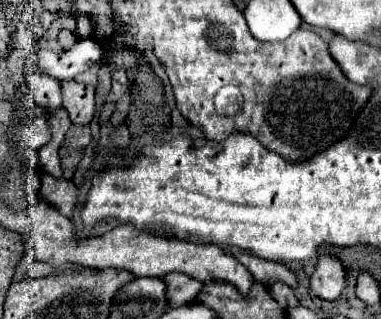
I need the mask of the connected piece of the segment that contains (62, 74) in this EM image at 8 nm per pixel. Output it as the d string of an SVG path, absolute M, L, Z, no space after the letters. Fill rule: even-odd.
M78 40L70 50L52 52L42 48L36 52L36 64L56 80L72 80L76 74L88 70L100 60L100 46L92 40Z

